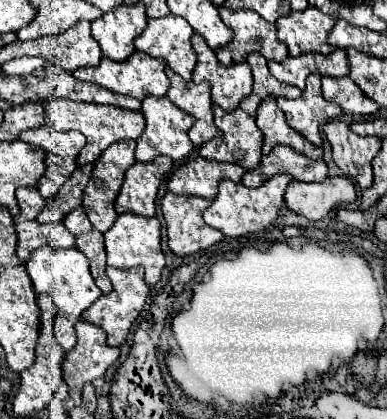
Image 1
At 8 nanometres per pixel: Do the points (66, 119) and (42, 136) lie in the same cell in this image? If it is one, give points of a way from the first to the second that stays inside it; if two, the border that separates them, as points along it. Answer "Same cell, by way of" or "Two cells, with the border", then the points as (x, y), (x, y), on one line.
Two cells, with the border (47, 124), (59, 132), (76, 130), (84, 134), (86, 145), (82, 147), (76, 159), (77, 166)

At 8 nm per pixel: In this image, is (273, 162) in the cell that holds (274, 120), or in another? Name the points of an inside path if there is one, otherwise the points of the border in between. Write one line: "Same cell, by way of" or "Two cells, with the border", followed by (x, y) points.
Two cells, with the border (263, 154), (270, 153), (276, 145), (284, 144), (310, 159), (323, 159)

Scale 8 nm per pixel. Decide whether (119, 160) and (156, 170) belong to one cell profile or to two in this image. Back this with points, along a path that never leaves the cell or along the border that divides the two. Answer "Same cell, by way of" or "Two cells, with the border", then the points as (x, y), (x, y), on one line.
Two cells, with the border (118, 215), (114, 203), (122, 188), (126, 171), (136, 161)

